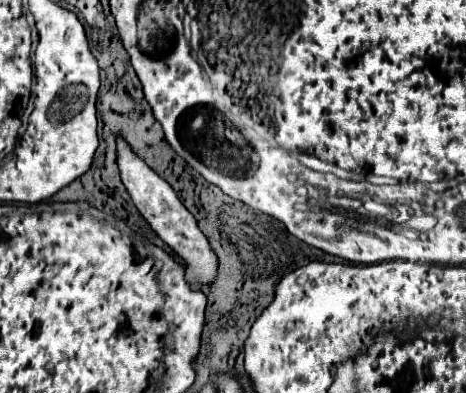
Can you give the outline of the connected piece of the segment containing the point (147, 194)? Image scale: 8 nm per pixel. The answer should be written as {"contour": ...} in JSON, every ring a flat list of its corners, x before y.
{"contour":[[118,139,118,165,120,165,120,175,122,183,126,185,134,205,142,213,142,217,150,223,150,227,160,235,160,239,170,245,184,261,186,261,186,281,188,283,212,283,216,275,216,255,210,249,206,237,196,225,196,219,192,213,182,205,182,201,176,197,172,187,160,179,140,157,132,153,132,149]]}

